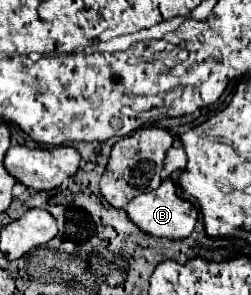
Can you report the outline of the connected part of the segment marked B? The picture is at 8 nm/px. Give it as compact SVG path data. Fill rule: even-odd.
M166 178L156 190L148 194L140 194L134 198L128 206L126 212L134 224L140 226L140 230L148 232L150 236L166 236L166 238L186 238L192 234L198 216L194 210L194 204L178 196L178 184L172 178Z

